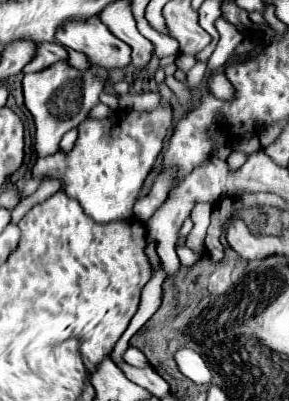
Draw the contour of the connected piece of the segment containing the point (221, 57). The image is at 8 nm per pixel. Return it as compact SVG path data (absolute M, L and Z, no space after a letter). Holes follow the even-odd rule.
M218 17L216 19L216 29L220 33L220 41L216 45L216 51L210 55L208 59L208 73L220 69L226 65L226 61L234 55L236 47L244 41L246 37L246 29L240 29L232 23L228 23L224 17ZM240 37L240 39L238 39Z

